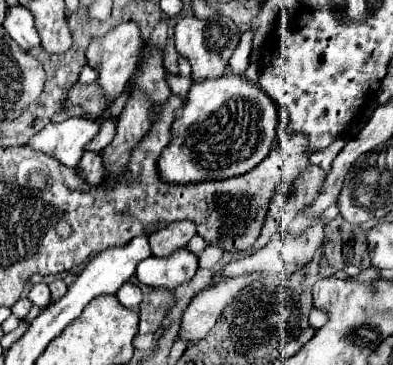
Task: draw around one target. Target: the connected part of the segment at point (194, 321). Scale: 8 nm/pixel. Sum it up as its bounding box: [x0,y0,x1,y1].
[179,275,263,347]

